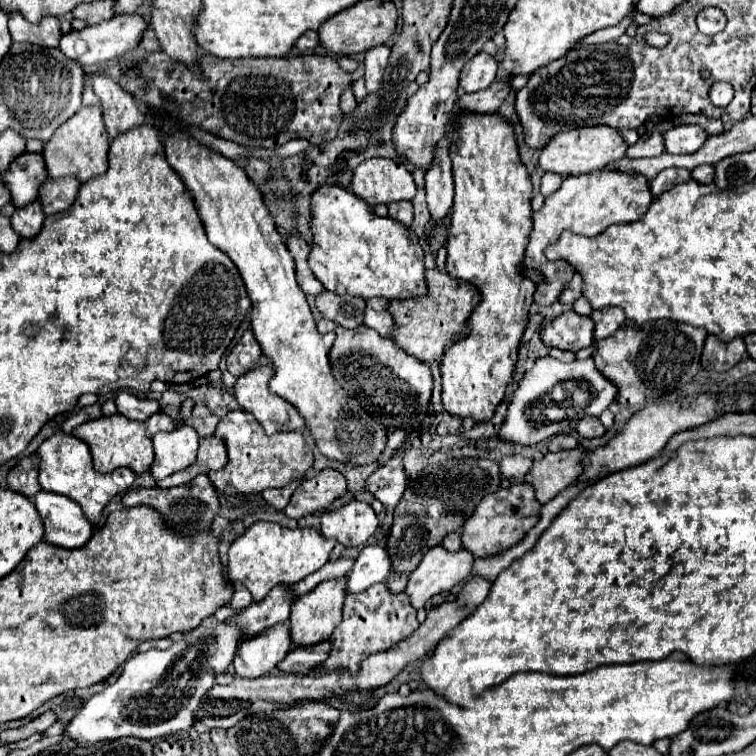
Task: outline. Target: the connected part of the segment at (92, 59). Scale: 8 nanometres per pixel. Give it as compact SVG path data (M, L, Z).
M129 14L129 16L113 16L109 22L101 22L97 26L87 26L79 32L69 32L61 38L61 44L59 44L59 50L75 60L77 64L81 66L89 66L89 64L99 64L99 62L105 62L105 60L111 60L111 58L119 58L123 56L125 52L133 50L139 46L141 38L143 38L143 32L147 30L149 26L149 20L145 20L141 14Z

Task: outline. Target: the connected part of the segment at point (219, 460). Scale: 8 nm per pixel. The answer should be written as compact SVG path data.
M215 436L213 438L201 438L195 464L181 470L179 474L171 474L169 478L163 478L161 482L157 482L157 486L159 488L173 488L173 486L187 484L199 474L207 474L211 470L221 470L225 466L225 462L227 462L225 444Z

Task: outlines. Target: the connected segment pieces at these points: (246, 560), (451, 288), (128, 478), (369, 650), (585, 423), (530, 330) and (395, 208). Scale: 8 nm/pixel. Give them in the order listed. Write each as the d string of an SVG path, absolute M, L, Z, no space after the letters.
M255 522L247 528L229 548L229 564L227 578L233 584L243 584L255 602L261 602L273 586L285 584L291 586L305 576L317 572L327 560L331 550L335 548L335 540L327 540L313 528L283 528L275 522Z
M425 270L425 282L427 282L425 298L389 302L387 308L395 320L393 342L407 354L423 362L431 362L431 360L441 360L447 340L455 340L457 336L465 334L467 328L465 322L479 302L479 292L471 284L457 282L439 270Z
M57 432L51 438L47 438L39 446L37 452L41 456L41 466L39 466L39 484L41 484L41 488L45 492L55 492L55 494L63 494L67 498L73 498L83 508L85 518L91 524L99 522L105 504L115 494L127 492L131 488L131 484L135 482L135 474L129 468L117 468L111 474L99 474L91 464L89 446L73 434Z
M383 582L375 584L377 588L371 586L369 590L357 592L357 594L347 594L347 616L343 622L337 626L337 630L331 634L331 652L329 658L323 662L323 666L317 666L311 674L321 674L321 670L339 670L339 668L349 668L349 672L357 672L357 666L361 662L377 652L385 652L393 648L397 642L409 638L413 630L417 630L417 610L411 606L409 596L405 592L393 594Z
M583 416L577 424L577 432L583 438L595 438L595 436L605 434L605 426L601 424L601 420L597 416Z
M533 314L533 316L529 318L527 330L525 330L525 334L523 334L523 342L529 342L531 336L541 330L541 326L543 326L543 316L541 316L541 314Z
M393 202L393 204L389 204L389 216L399 220L405 226L411 226L411 222L413 222L413 204L411 202Z

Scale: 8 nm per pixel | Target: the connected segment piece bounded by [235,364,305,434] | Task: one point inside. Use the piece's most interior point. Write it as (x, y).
(252, 392)

